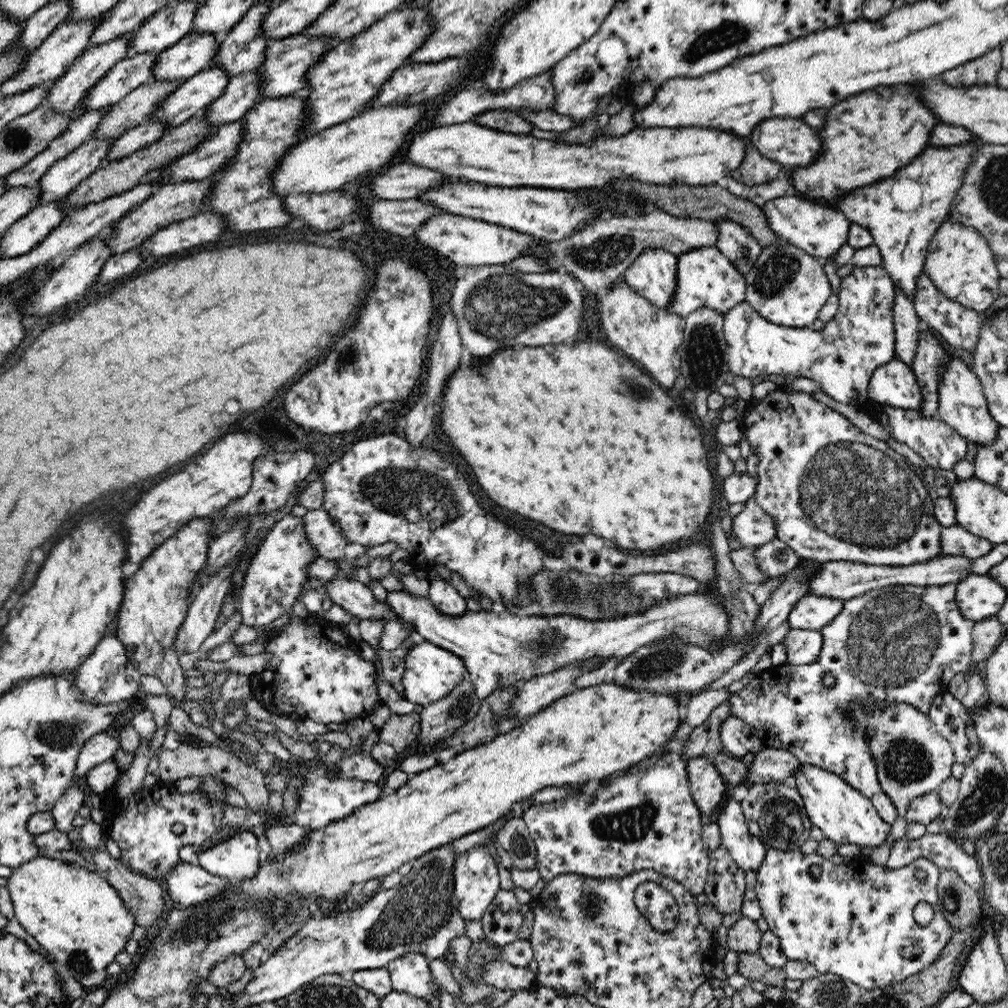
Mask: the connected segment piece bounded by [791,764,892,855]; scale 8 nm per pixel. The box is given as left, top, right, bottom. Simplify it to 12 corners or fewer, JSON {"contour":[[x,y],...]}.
{"contour":[[802,764],[791,785],[812,825],[839,846],[890,836],[871,799],[841,776]]}

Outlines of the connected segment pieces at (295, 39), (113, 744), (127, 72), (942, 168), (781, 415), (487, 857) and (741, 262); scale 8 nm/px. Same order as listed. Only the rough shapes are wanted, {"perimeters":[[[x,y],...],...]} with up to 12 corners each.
{"perimeters":[[[293,35],[268,42],[262,98],[308,86],[306,72],[337,42]],[[106,733],[90,738],[78,755],[72,783],[112,760],[119,741]],[[157,53],[120,60],[80,102],[111,107],[150,83]],[[977,142],[929,146],[830,207],[914,299]],[[810,393],[748,400],[753,497],[801,559],[942,558],[907,458]],[[486,846],[453,864],[454,896],[464,920],[481,920],[500,888]],[[714,221],[715,246],[742,274],[757,264],[762,246],[742,225]]]}

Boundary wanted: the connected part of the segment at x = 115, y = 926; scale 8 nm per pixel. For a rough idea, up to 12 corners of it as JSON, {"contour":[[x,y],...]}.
{"contour":[[38,856],[7,878],[14,915],[82,987],[137,924],[104,876]]}

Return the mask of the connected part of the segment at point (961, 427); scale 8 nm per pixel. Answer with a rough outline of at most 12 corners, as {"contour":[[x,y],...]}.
{"contour":[[950,356],[937,417],[976,445],[1001,427],[976,373]]}

